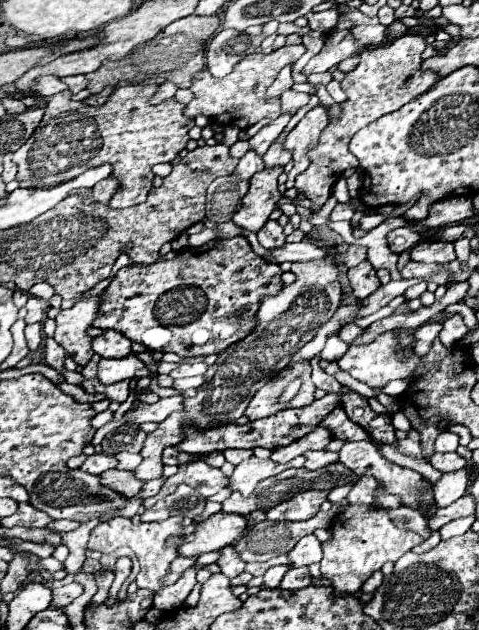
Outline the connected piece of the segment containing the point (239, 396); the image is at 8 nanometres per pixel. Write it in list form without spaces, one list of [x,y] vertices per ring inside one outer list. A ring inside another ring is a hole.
[[[329,247],[329,255],[327,259],[319,259],[319,263],[311,261],[311,263],[293,263],[291,271],[297,273],[297,279],[295,283],[291,283],[289,287],[285,287],[279,295],[275,297],[265,297],[259,305],[259,313],[257,313],[257,327],[251,335],[247,335],[245,339],[251,339],[251,349],[235,349],[235,347],[229,347],[227,351],[219,353],[219,359],[217,359],[217,365],[219,365],[219,373],[213,373],[213,385],[205,385],[197,389],[197,395],[191,397],[191,399],[185,399],[185,407],[183,411],[177,411],[177,413],[171,413],[163,423],[157,425],[157,429],[153,433],[147,433],[147,439],[143,443],[143,449],[141,449],[141,465],[133,471],[135,477],[139,481],[151,481],[151,479],[157,479],[161,477],[163,473],[163,463],[161,463],[161,453],[165,447],[169,445],[175,445],[183,439],[183,425],[185,423],[191,423],[195,425],[197,429],[207,429],[207,427],[217,427],[217,425],[223,425],[223,423],[235,423],[247,409],[249,405],[249,399],[255,395],[255,391],[259,387],[263,387],[273,375],[277,375],[279,371],[283,371],[289,361],[291,361],[291,355],[297,353],[307,341],[311,341],[317,333],[317,329],[327,323],[333,313],[337,311],[337,307],[341,305],[341,297],[343,297],[343,289],[341,289],[341,283],[339,283],[339,269],[337,269],[337,255],[339,251],[335,251],[333,255],[333,247]]]

